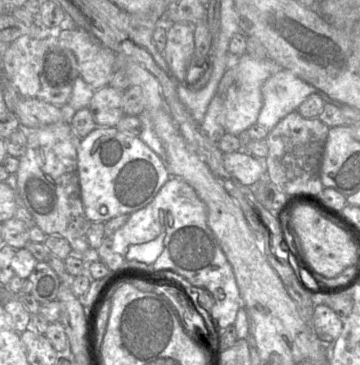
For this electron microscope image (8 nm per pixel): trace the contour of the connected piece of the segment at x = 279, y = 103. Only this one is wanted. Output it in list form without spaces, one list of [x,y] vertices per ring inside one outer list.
[[[280,69],[261,88],[263,105],[257,124],[270,132],[284,117],[297,111],[311,94],[318,94],[325,103],[341,104],[309,85],[289,70]]]

